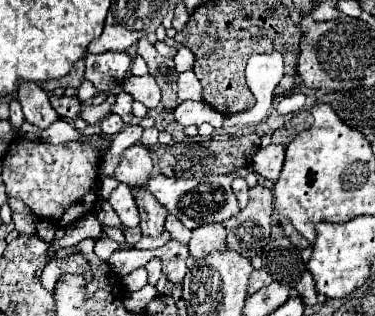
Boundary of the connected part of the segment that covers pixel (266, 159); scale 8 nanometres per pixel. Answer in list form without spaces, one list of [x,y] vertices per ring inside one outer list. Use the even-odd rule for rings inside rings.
[[[270,144],[266,148],[260,148],[256,154],[254,154],[254,160],[252,160],[252,170],[266,178],[266,180],[278,180],[280,176],[280,170],[282,170],[282,164],[284,164],[284,146],[278,146],[278,144]]]

